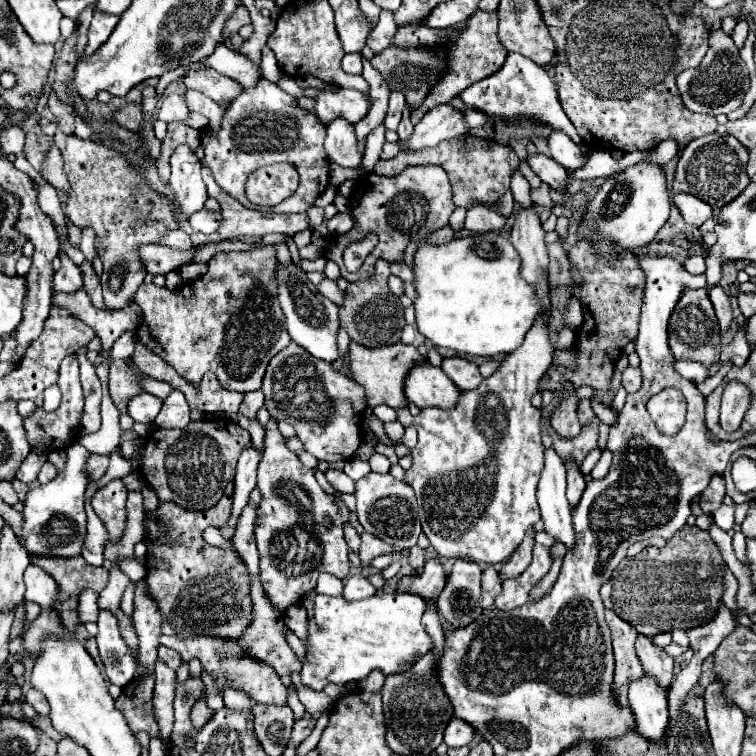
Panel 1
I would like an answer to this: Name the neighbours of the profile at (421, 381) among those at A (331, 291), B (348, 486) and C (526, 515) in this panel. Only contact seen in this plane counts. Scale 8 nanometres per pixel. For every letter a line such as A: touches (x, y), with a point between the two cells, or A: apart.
A: apart
B: apart
C: touches (443, 408)

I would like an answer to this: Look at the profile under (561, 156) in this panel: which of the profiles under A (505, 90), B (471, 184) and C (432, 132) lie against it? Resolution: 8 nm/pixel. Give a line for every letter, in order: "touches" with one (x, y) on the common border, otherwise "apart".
A: touches (571, 140)
B: apart
C: apart

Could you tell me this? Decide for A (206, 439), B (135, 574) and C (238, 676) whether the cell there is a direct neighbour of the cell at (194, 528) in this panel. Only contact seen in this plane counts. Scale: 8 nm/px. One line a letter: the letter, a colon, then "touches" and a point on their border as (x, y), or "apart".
A: touches (189, 509)
B: touches (146, 571)
C: touches (200, 635)

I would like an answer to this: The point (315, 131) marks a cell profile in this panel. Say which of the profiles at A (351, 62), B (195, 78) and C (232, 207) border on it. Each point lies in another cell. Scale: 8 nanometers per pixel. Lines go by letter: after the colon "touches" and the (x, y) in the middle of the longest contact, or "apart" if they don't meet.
A: apart
B: touches (236, 97)
C: touches (241, 203)

